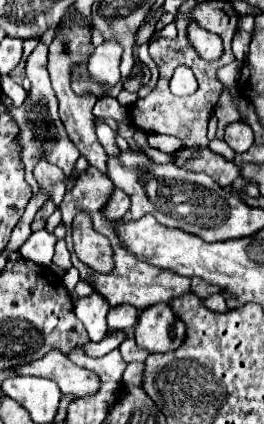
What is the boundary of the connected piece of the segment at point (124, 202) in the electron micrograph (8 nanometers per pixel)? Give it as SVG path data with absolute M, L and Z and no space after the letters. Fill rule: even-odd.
M117 188L117 190L113 192L109 204L105 206L105 216L111 218L111 220L119 220L119 218L123 218L123 216L129 212L129 206L131 206L129 200L131 200L131 198L129 198L123 190Z

